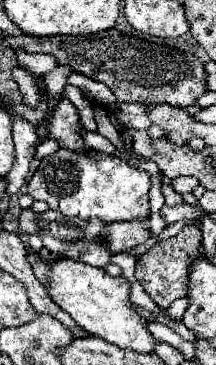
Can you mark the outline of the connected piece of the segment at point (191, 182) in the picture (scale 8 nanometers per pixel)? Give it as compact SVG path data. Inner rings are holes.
M178 177L172 181L172 187L176 193L192 193L198 185L200 185L200 181L194 177Z

